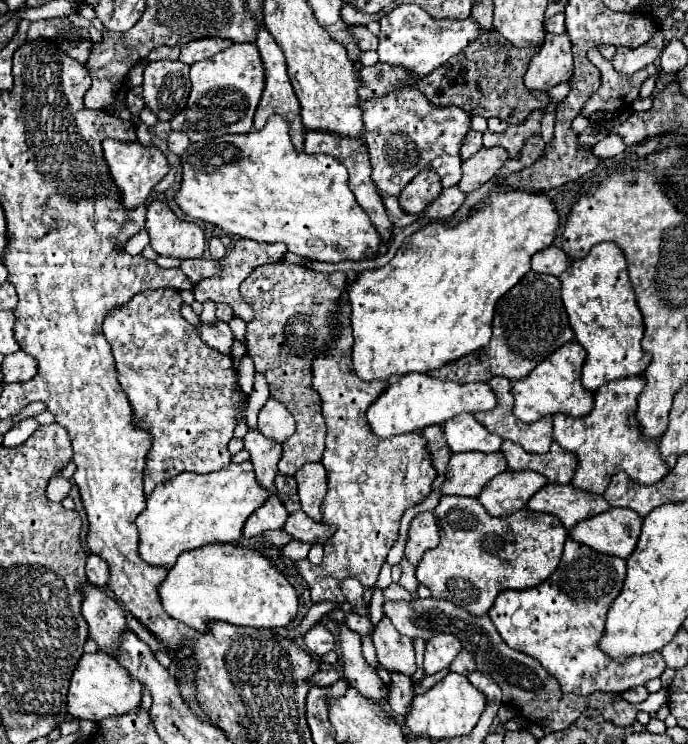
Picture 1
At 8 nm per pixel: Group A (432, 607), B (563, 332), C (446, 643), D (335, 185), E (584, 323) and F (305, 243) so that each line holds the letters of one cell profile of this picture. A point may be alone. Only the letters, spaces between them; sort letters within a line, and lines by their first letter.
A
B
C
D F
E

